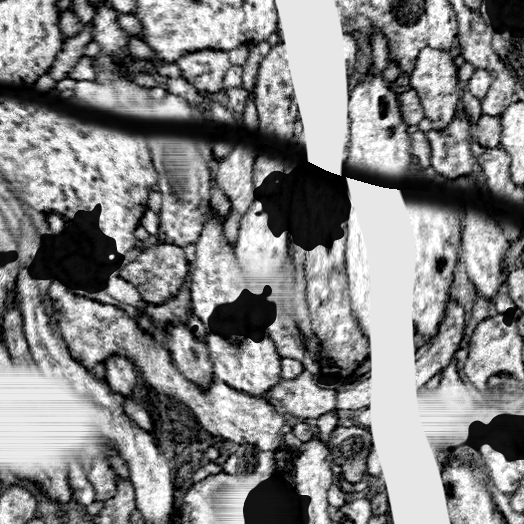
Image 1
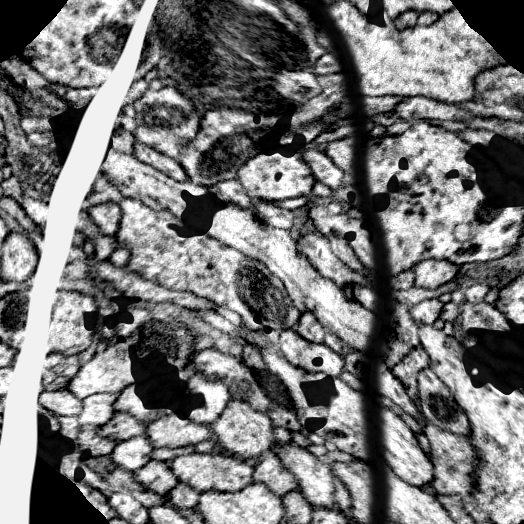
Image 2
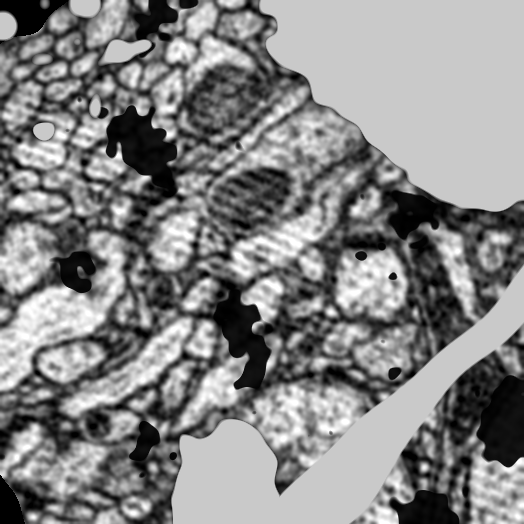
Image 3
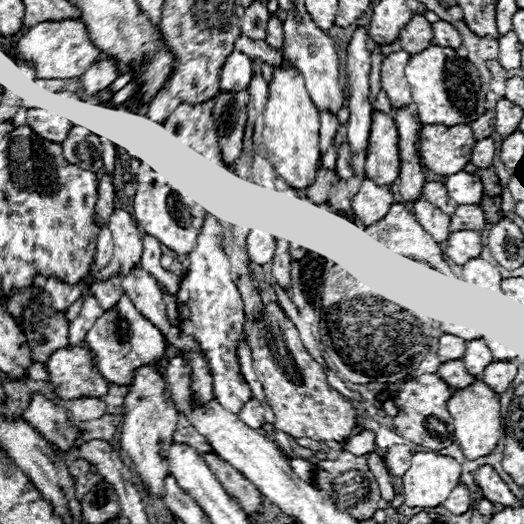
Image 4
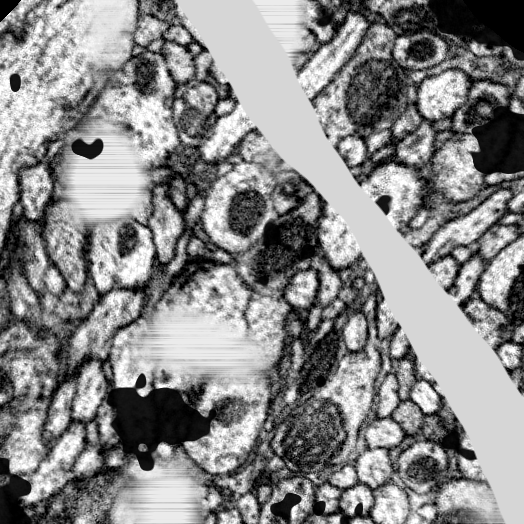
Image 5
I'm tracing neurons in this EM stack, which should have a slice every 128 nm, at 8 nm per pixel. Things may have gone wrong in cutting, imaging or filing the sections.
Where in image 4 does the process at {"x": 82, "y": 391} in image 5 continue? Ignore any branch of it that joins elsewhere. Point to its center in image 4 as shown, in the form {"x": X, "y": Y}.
{"x": 187, "y": 465}

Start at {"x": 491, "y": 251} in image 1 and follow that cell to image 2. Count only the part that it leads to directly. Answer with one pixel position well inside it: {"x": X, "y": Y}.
{"x": 241, "y": 381}

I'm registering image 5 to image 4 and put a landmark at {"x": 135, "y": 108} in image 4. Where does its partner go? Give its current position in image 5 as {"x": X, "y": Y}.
{"x": 230, "y": 131}

